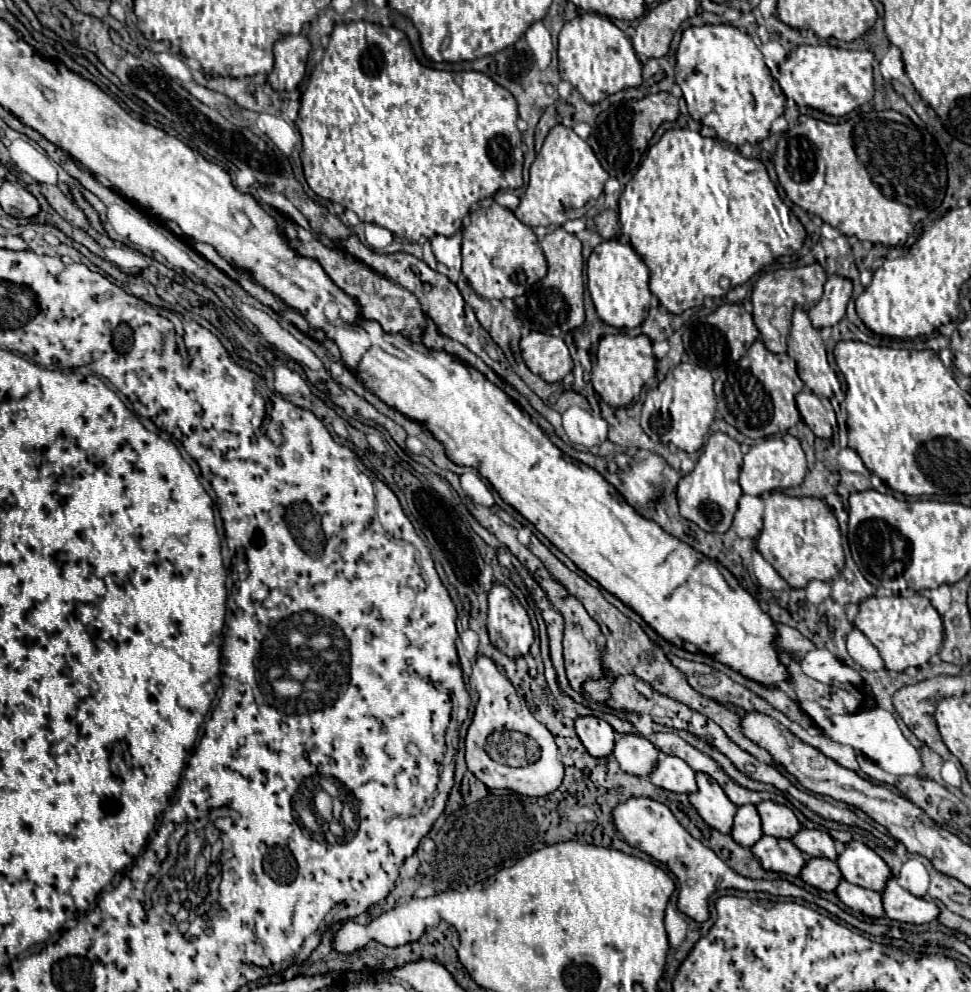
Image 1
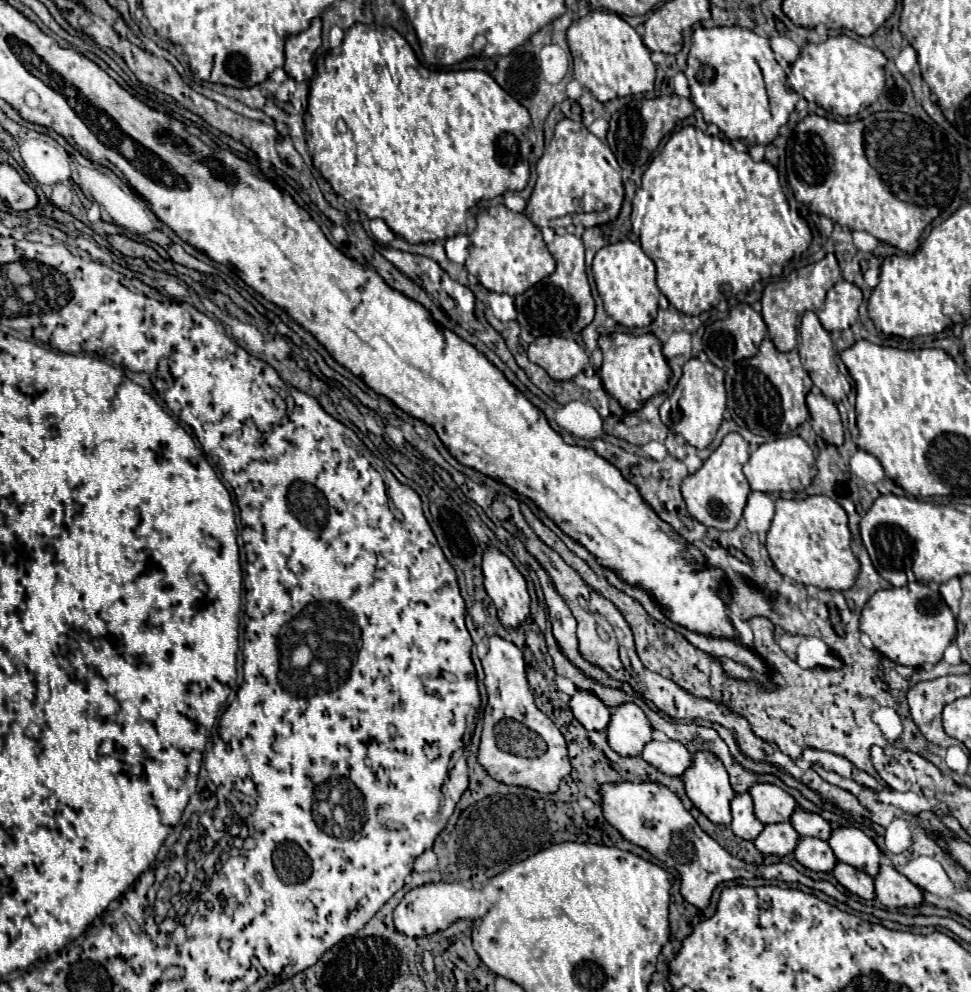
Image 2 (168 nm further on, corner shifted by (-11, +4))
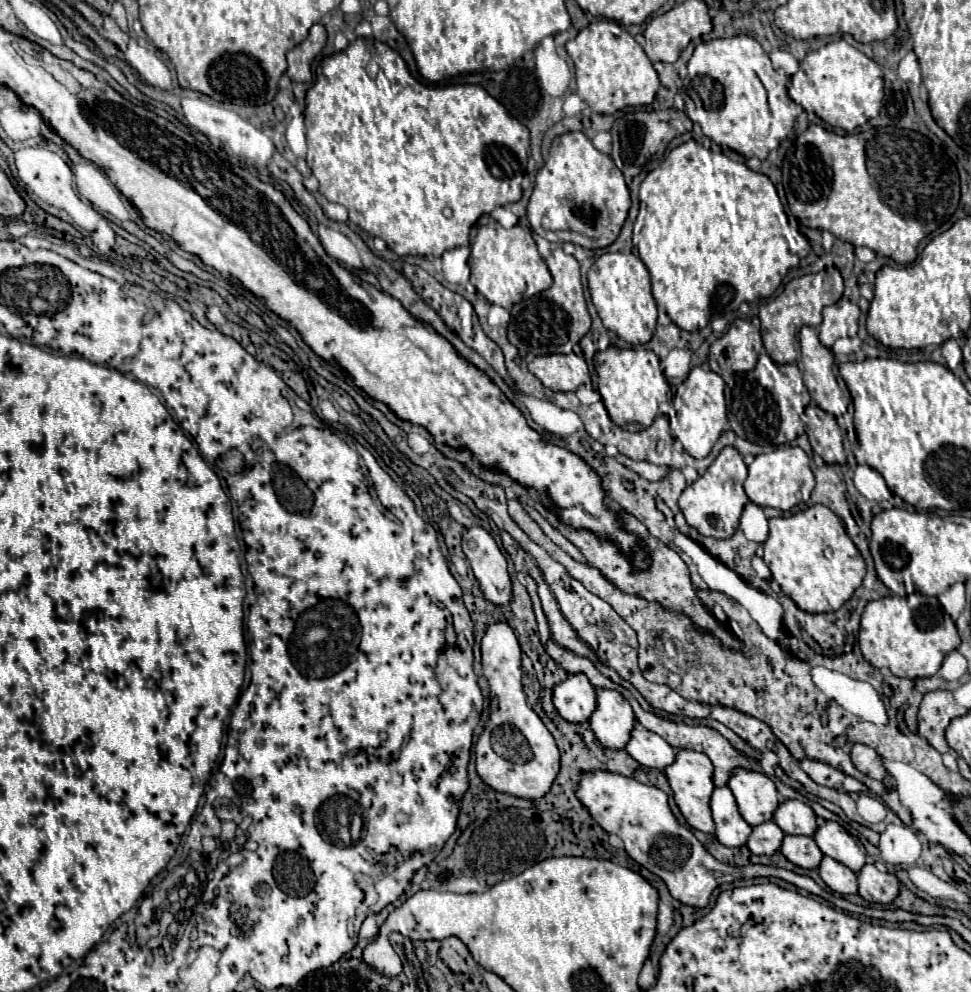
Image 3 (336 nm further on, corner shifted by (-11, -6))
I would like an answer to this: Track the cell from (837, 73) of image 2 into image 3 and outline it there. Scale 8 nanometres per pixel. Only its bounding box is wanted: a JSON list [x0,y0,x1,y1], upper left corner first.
[788,39,884,135]

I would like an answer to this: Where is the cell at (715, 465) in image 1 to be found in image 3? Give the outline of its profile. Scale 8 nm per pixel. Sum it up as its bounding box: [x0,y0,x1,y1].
[678,447,748,539]

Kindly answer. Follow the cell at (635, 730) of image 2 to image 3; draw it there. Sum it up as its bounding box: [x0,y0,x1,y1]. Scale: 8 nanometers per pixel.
[588,689,634,749]

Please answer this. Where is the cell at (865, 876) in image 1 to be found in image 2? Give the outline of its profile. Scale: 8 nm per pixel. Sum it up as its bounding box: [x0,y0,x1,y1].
[828,827,880,877]

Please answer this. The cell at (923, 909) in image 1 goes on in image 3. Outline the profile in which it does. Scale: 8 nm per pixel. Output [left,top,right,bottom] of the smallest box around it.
[858,863,900,905]

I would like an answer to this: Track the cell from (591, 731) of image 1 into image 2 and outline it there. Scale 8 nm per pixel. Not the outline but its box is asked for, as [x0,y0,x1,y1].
[570,691,610,731]

